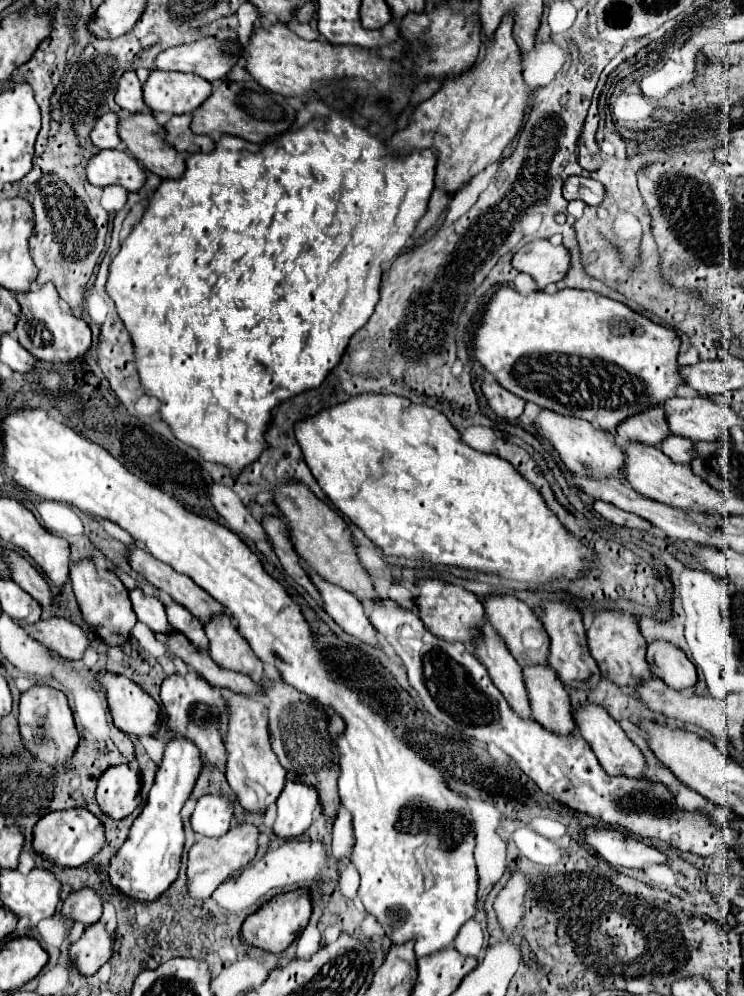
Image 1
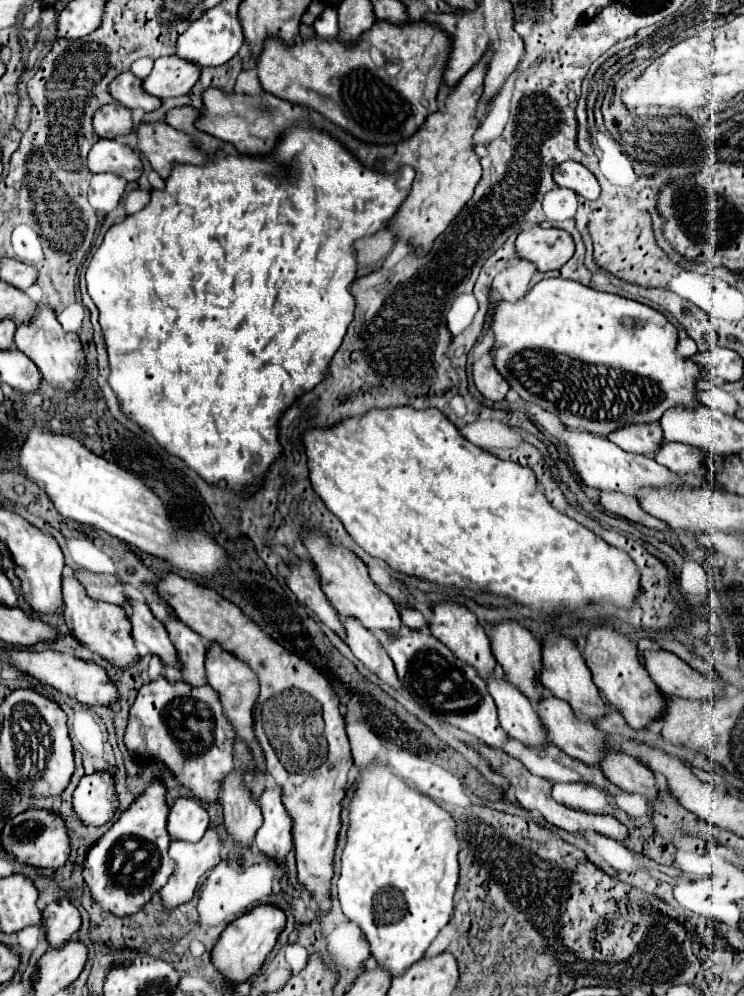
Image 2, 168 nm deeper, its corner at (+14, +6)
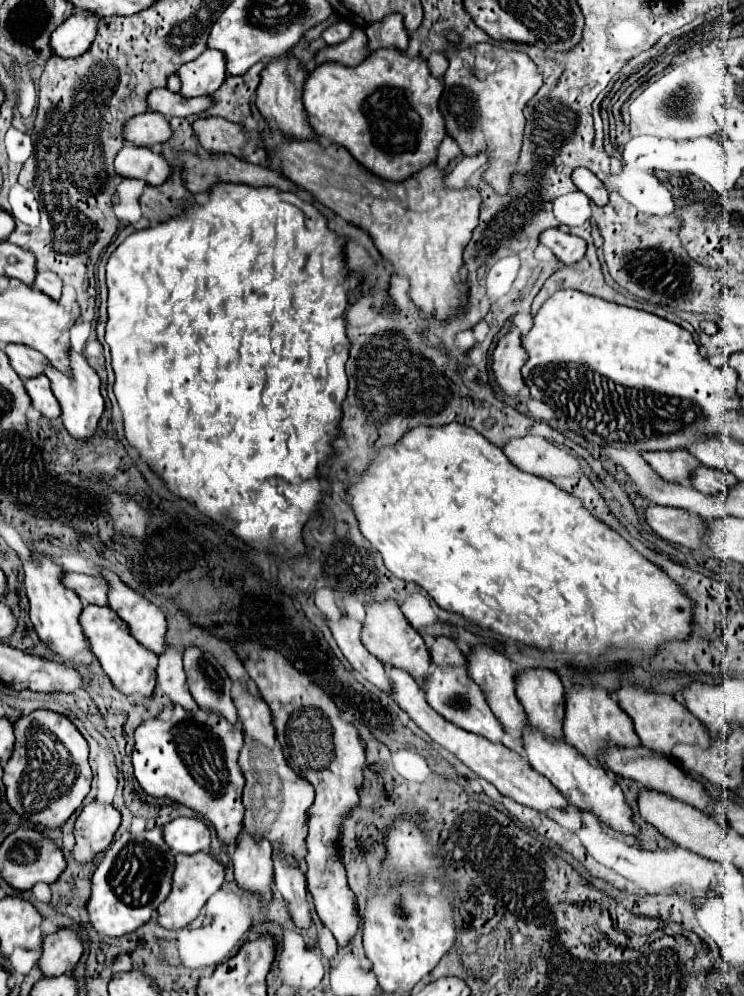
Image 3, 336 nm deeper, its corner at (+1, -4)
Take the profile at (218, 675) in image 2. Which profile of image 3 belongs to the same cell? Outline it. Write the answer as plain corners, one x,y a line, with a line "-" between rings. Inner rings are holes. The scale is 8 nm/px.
245,689
239,697
235,697
235,705
245,735
245,743
239,755
239,769
245,777
243,829
253,839
267,839
271,845
279,843
281,855
291,855
305,869
303,859
307,855
307,811
313,803
313,787
307,781
299,779
299,775
295,775
295,771
287,765
281,743
275,737
273,715
267,703
255,701
255,697

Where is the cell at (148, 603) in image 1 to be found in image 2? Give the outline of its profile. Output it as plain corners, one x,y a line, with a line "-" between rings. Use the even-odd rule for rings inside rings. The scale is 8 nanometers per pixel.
76,571
74,573
78,581
86,587
86,593
92,599
98,601
108,601
120,607
126,607
126,591
124,585
114,577
114,575
104,575
104,573
92,573
92,571

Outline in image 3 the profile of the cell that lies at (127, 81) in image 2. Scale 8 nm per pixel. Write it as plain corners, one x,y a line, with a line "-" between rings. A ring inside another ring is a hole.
153,89
147,97
149,101
149,109
163,113
167,119
171,117
187,117
187,115
199,115
203,111
207,111
213,101
211,97
207,99
183,99
183,95
173,93
169,89

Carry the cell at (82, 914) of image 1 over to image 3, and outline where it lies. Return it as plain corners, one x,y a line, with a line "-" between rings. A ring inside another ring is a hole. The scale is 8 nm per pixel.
57,929
47,935
41,947
41,957
37,967
43,977
59,977
73,973
79,957
83,953
83,943
75,929

